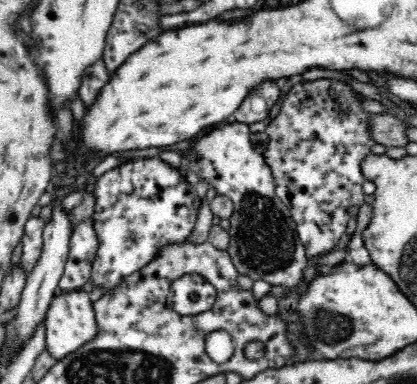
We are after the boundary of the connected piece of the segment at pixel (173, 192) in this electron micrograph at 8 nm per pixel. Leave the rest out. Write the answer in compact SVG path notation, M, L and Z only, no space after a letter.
M159 157L139 158L105 172L97 179L94 190L96 204L91 225L99 246L94 253L90 280L93 288L101 288L103 294L120 287L129 276L149 266L164 246L184 243L193 232L200 203L196 188L182 176L179 168L170 166Z

